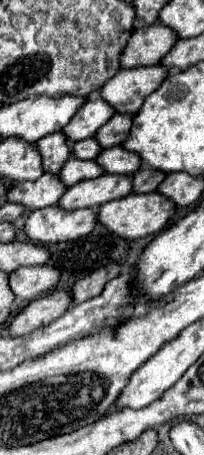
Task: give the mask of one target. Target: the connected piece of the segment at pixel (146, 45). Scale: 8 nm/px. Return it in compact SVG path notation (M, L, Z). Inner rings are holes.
M152 24L148 28L140 28L132 34L128 46L120 56L122 68L138 68L138 66L154 66L172 50L176 42L176 32L166 24Z

